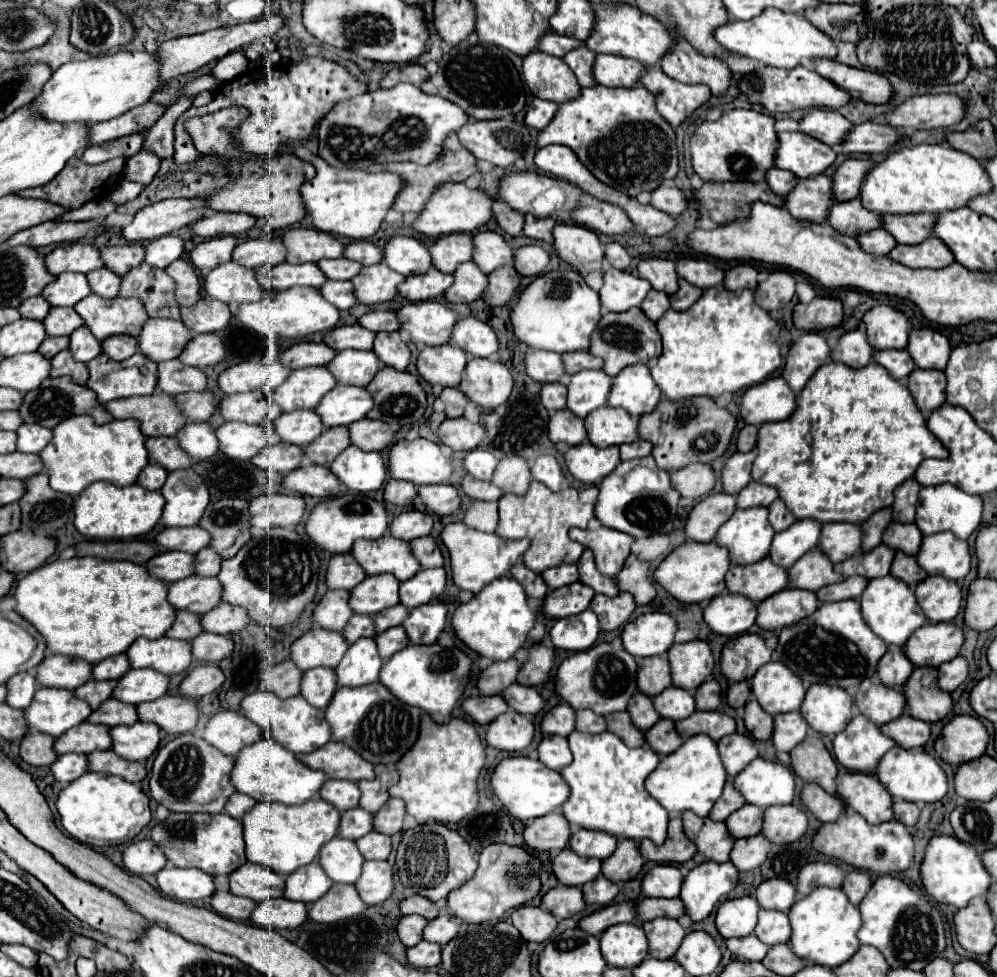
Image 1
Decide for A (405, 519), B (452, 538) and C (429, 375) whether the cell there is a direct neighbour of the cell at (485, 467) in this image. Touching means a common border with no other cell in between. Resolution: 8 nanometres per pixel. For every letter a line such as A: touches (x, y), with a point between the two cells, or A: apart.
A: apart
B: apart
C: apart

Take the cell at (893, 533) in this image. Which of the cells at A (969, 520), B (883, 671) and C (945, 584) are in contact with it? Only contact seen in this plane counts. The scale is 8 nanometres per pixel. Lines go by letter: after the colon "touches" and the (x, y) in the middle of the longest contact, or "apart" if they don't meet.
A: touches (918, 528)
B: apart
C: apart

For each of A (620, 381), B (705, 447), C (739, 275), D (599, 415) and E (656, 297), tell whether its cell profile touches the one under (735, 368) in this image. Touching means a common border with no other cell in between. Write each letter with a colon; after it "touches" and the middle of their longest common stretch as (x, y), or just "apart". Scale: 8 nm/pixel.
A: touches (655, 381)
B: touches (691, 397)
C: touches (736, 290)
D: apart
E: touches (663, 314)

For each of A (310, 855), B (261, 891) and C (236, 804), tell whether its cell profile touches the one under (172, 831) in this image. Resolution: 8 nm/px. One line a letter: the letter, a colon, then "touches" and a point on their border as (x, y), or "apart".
A: touches (243, 840)
B: touches (238, 868)
C: touches (232, 816)

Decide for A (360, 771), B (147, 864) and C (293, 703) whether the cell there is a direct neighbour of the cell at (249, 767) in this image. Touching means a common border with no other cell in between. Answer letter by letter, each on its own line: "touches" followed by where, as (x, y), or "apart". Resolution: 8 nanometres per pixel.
A: touches (309, 767)
B: apart
C: touches (280, 744)

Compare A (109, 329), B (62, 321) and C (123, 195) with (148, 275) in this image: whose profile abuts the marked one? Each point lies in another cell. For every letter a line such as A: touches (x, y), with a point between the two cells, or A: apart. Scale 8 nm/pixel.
A: touches (139, 300)
B: apart
C: apart

